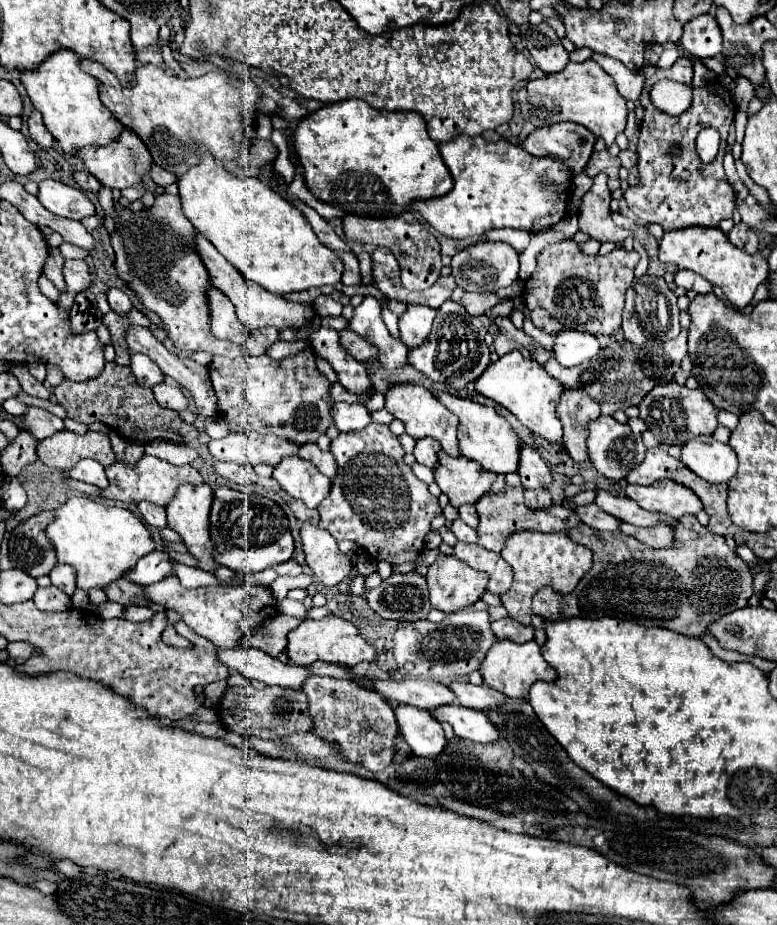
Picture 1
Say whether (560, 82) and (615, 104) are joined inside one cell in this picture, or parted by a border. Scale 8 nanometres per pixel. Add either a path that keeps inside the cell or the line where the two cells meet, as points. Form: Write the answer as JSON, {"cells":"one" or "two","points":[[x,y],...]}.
{"cells":"one","points":[[587,95]]}

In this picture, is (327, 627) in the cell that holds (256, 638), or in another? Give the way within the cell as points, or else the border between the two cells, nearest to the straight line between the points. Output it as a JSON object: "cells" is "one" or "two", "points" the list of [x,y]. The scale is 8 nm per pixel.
{"cells":"two","points":[[285,652],[287,646],[288,632],[290,632],[290,630],[293,630],[294,628],[297,628],[301,624],[301,621]]}

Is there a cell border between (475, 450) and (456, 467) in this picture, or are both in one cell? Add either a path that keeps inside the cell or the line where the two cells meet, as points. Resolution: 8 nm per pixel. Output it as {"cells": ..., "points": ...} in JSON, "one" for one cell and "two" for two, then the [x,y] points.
{"cells":"two","points":[[460,455],[470,460],[475,460],[478,464],[481,464],[481,467],[497,474]]}

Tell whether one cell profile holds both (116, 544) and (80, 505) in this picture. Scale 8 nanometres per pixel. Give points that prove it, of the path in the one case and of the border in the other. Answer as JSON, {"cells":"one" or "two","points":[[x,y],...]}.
{"cells":"one","points":[[96,525]]}

